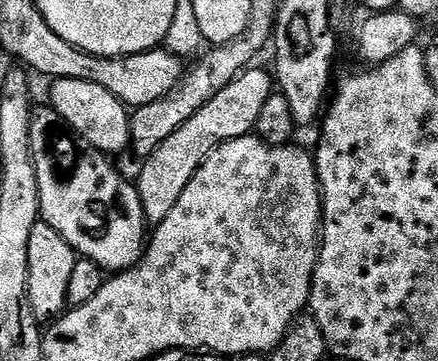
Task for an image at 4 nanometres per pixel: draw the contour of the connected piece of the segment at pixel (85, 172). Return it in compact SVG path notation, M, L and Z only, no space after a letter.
M35 108L30 138L36 179L40 183L41 220L60 231L64 243L68 243L79 258L92 259L107 274L123 273L142 258L148 244L148 222L138 186L110 162L113 160L107 154L91 148L87 148L86 154L75 163L70 177L58 177L54 157L50 154L50 137L46 134L58 124L58 114L53 109Z

